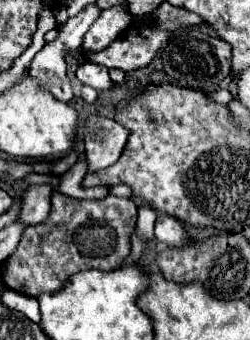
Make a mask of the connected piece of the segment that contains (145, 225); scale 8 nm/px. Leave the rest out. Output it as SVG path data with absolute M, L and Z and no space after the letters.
M141 204L137 208L137 228L139 228L139 234L143 234L147 240L153 238L153 224L155 224L155 210L147 204Z

